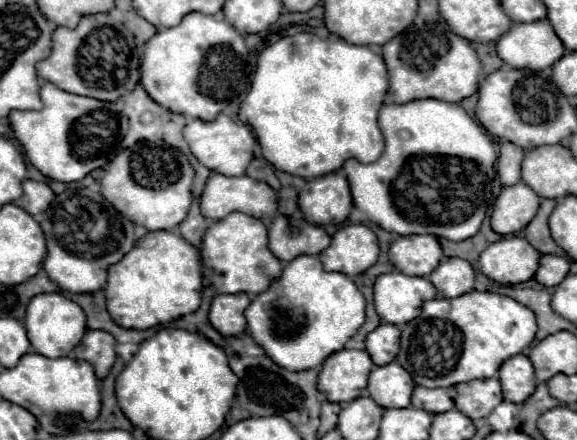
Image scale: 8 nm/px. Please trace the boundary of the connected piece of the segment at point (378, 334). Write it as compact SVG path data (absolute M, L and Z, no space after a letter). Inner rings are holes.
M379 324L367 334L367 352L377 366L385 366L397 358L401 330L393 324Z

